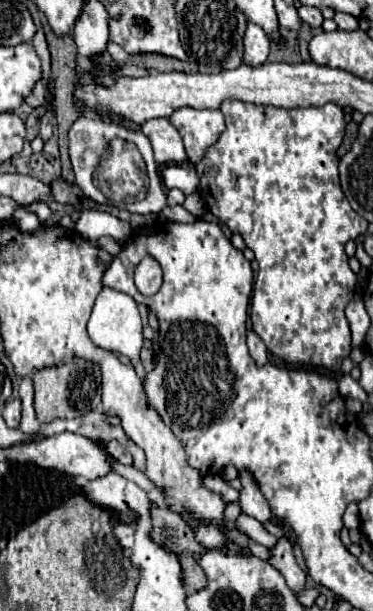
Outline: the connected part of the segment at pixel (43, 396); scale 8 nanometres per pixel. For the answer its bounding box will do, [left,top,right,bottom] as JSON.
[33,357,101,423]

